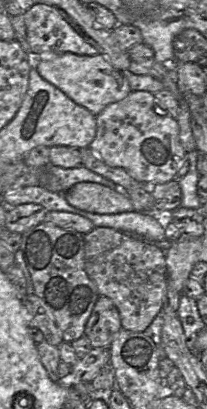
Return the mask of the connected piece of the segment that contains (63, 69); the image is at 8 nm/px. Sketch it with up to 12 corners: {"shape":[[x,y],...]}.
{"shape":[[100,54],[40,55],[44,80],[95,116],[131,92]]}

